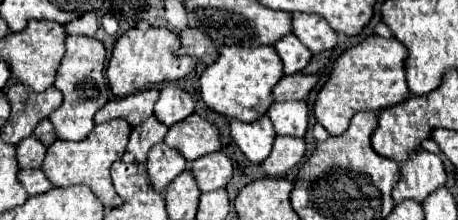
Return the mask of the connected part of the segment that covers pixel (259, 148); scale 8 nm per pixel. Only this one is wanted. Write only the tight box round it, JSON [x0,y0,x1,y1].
[230,117,276,163]

